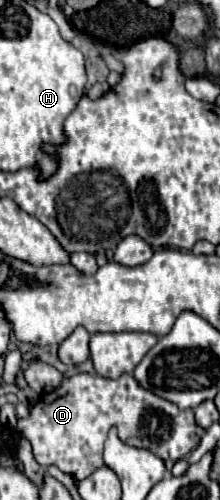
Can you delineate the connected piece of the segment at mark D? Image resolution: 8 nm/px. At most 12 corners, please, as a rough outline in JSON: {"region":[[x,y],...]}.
{"region":[[132,374],[66,378],[16,432],[40,466],[84,480],[108,430],[162,460],[188,456],[194,410]]}

